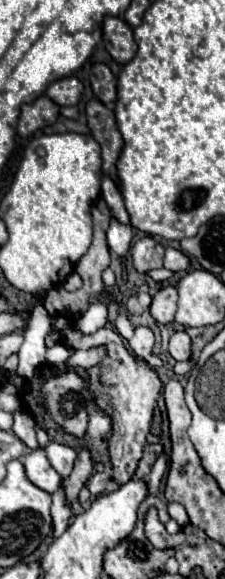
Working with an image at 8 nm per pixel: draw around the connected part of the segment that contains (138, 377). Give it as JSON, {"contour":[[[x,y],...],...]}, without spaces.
{"contour":[[[70,326],[66,328],[66,332],[60,332],[60,336],[62,336],[62,342],[72,350],[90,350],[96,346],[106,348],[106,358],[100,364],[86,370],[88,374],[86,394],[102,412],[108,412],[110,418],[118,420],[112,424],[108,450],[110,450],[110,462],[112,462],[112,480],[118,486],[122,486],[134,478],[134,472],[142,458],[142,448],[146,444],[146,434],[150,430],[150,422],[152,422],[152,414],[156,408],[156,398],[160,394],[162,382],[148,364],[136,362],[128,354],[122,336],[112,328],[100,328],[94,334],[82,334],[80,330]]]}

